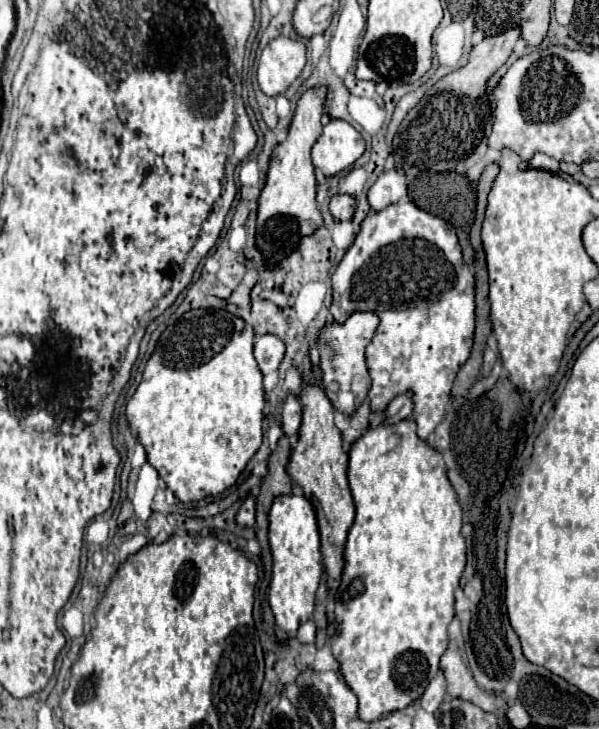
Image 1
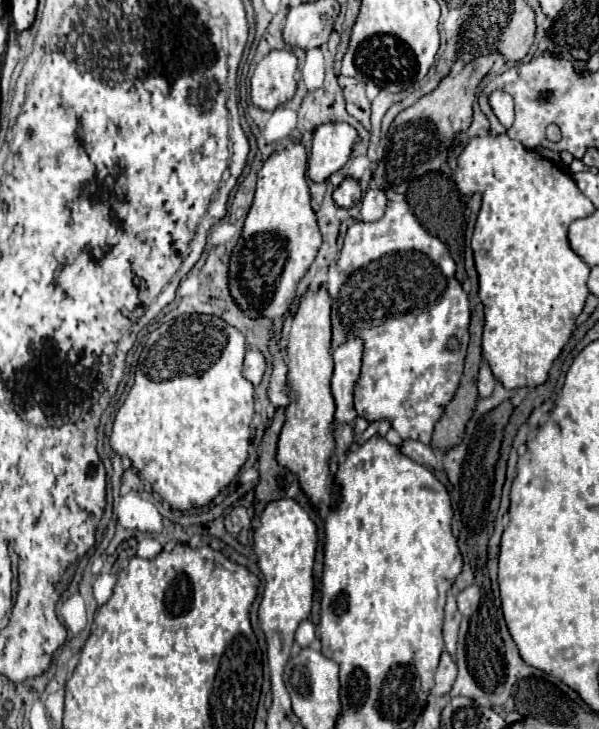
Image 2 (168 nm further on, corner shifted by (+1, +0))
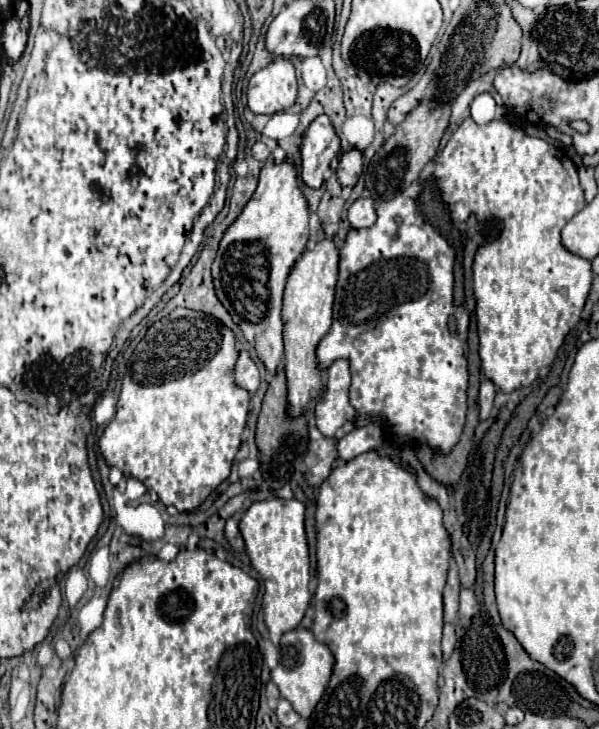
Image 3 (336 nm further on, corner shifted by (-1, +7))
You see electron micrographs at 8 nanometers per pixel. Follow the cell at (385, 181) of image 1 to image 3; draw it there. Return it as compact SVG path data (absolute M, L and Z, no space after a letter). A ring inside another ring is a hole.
M360 197L348 209L348 221L352 229L366 229L376 223L376 209L370 197Z

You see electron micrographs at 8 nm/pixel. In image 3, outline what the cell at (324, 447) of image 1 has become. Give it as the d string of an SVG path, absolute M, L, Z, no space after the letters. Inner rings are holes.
M322 237L314 249L304 249L298 261L292 265L290 275L286 279L284 289L284 369L288 379L288 413L302 415L308 413L312 405L310 391L320 389L324 391L322 371L318 369L316 359L316 345L320 339L330 331L332 325L332 303L334 303L334 289L338 279L338 247L334 237Z

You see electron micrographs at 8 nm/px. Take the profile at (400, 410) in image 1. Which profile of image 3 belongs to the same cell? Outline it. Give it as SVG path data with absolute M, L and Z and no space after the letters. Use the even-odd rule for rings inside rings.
M366 425L366 427L354 429L348 435L344 435L342 439L338 439L338 443L336 443L338 459L350 461L362 453L378 449L382 445L382 441L384 441L384 433L378 425Z

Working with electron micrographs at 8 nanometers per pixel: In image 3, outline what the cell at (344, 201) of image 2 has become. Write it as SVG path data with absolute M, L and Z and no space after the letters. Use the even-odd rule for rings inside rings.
M350 149L342 153L336 173L338 173L338 181L342 187L354 187L358 177L362 175L362 151Z

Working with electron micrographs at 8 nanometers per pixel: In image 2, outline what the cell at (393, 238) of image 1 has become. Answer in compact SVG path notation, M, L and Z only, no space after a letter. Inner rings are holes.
M388 202L386 214L376 220L376 222L354 222L344 238L344 246L340 252L340 258L336 260L336 266L330 272L330 278L326 282L326 290L332 298L332 346L336 348L342 344L342 340L348 340L350 336L360 336L364 340L364 354L362 354L362 374L354 390L354 406L360 416L364 416L368 422L388 418L392 422L392 428L400 434L400 438L414 438L424 444L430 444L434 424L442 414L442 406L448 404L454 396L454 390L458 388L462 368L464 368L464 356L468 348L468 324L470 324L470 304L468 304L468 294L462 290L462 284L454 276L456 264L446 248L446 244L426 232L426 228L416 220L416 216L410 212L408 202Z

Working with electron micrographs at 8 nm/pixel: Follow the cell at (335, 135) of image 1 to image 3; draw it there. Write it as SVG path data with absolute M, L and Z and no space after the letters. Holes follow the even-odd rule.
M318 115L310 123L302 137L300 153L300 179L312 189L322 187L328 163L340 153L340 139L326 115Z

